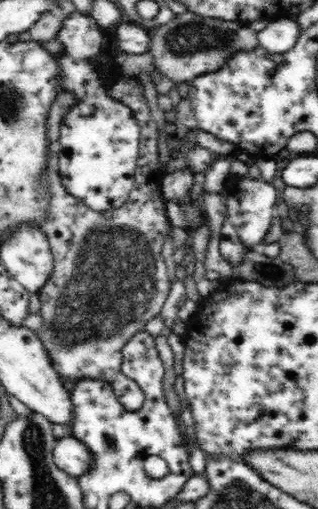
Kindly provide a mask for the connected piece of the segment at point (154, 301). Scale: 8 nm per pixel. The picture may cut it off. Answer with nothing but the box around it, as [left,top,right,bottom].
[36,76,172,411]

